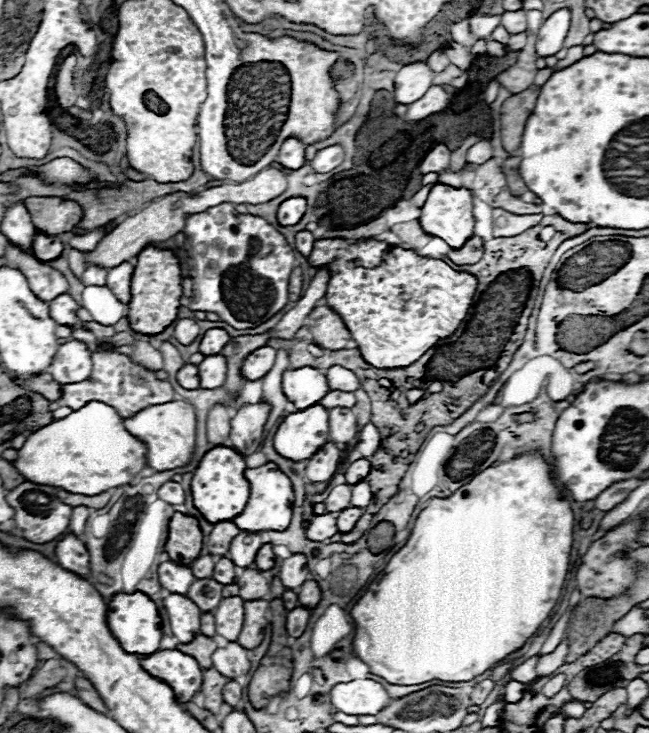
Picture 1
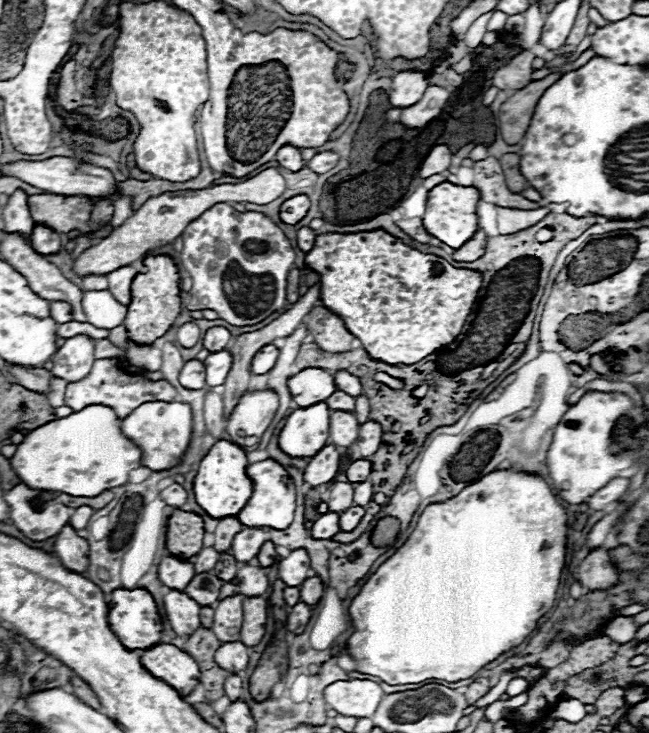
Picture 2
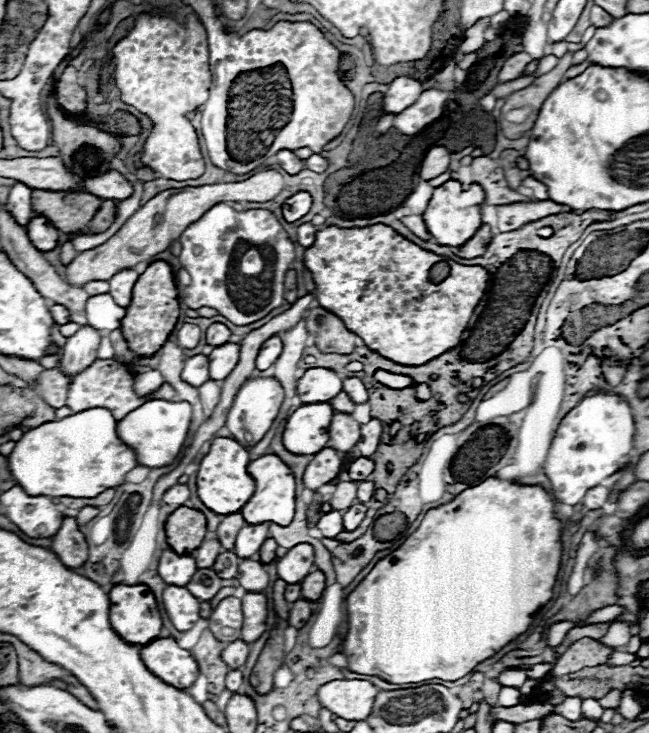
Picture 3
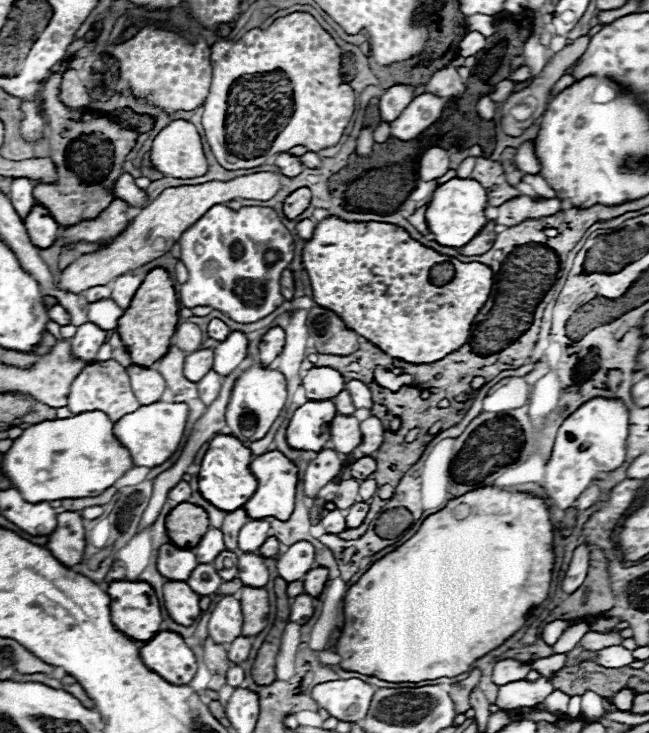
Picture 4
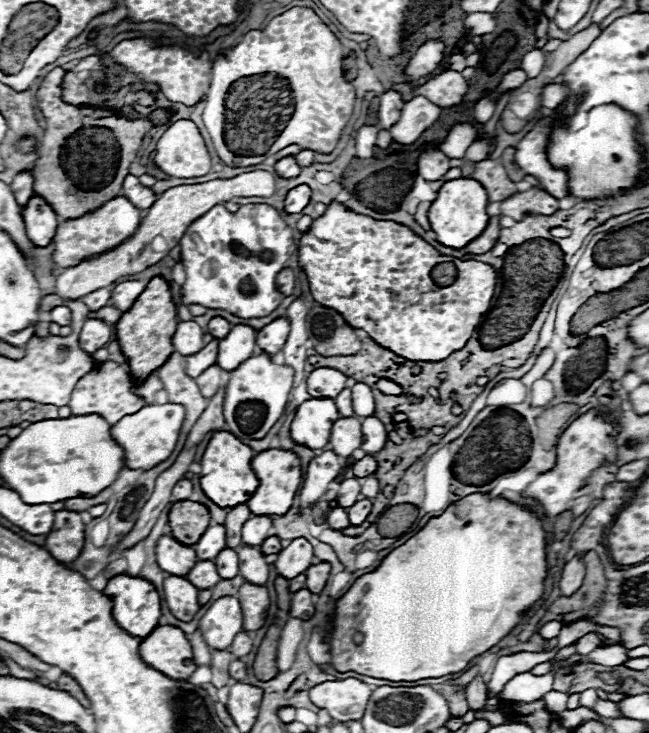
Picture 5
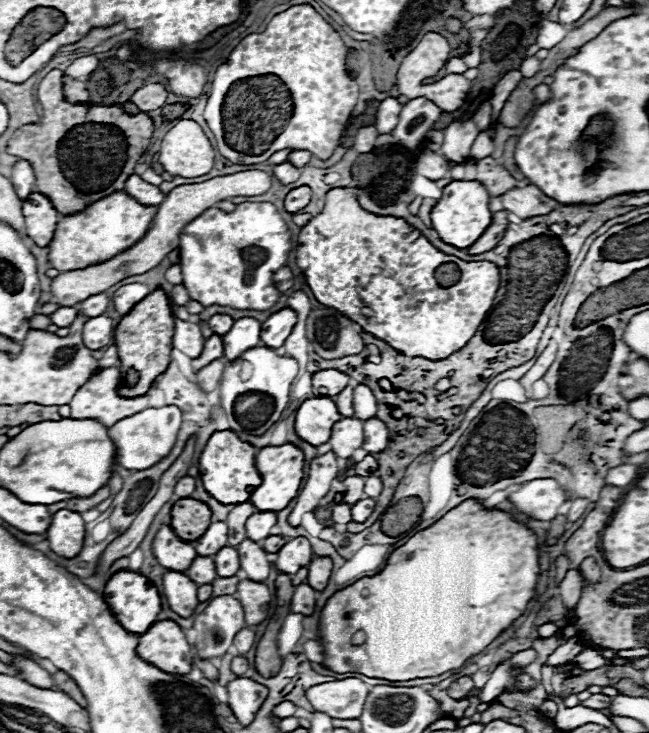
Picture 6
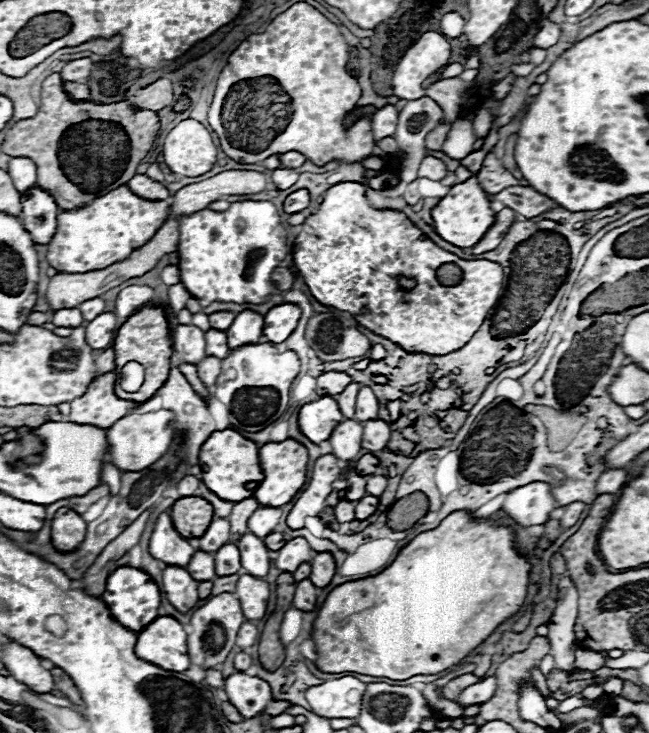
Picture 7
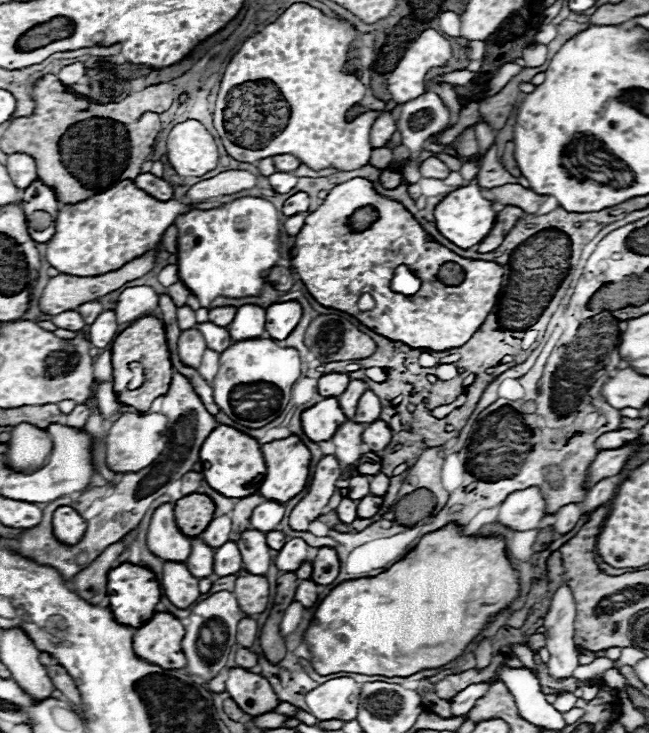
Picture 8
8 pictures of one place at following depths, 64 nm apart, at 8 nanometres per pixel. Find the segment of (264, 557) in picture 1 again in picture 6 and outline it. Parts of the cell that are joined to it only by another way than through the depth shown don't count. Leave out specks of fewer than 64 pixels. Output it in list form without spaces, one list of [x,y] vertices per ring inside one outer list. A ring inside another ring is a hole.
[[[268,536],[266,540],[262,540],[260,542],[262,544],[262,548],[266,550],[266,552],[272,552],[272,554],[276,554],[286,542],[284,542],[284,538],[282,536]]]

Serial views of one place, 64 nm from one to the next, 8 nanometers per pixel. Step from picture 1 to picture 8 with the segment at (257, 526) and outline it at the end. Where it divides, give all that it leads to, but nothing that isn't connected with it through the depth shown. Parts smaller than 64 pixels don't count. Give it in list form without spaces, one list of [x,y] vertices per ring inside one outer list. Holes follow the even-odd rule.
[[[288,436],[262,446],[266,480],[258,490],[266,500],[288,502],[304,490],[310,474],[310,450],[298,436]]]

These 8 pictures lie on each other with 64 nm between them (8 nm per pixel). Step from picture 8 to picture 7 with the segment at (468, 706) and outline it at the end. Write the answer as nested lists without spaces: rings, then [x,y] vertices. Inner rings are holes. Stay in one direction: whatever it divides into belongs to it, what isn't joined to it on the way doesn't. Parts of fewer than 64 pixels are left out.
[[[490,676],[490,678],[486,678],[484,682],[476,682],[476,684],[468,686],[468,688],[456,698],[456,702],[466,704],[466,706],[482,704],[482,702],[488,702],[494,694],[496,694],[496,676]]]

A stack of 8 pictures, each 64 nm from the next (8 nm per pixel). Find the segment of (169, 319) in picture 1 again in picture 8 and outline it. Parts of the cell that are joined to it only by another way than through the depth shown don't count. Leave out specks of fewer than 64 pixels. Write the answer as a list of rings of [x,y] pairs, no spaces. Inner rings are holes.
[[[142,316],[138,320],[134,320],[134,324],[130,324],[128,328],[124,328],[114,344],[112,344],[112,368],[114,368],[114,392],[116,398],[120,402],[124,402],[126,406],[132,406],[140,412],[146,412],[152,404],[152,400],[156,400],[158,396],[166,394],[170,380],[172,380],[172,362],[170,362],[170,350],[166,344],[166,332],[164,332],[164,324],[154,316]],[[128,362],[140,362],[144,366],[144,384],[136,390],[128,390],[126,384],[130,380],[130,370],[128,370]]]

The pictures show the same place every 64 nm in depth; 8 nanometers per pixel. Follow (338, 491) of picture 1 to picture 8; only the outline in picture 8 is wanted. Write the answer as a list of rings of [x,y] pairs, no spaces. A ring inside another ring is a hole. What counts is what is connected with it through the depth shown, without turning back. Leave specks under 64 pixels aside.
[[[352,476],[350,478],[350,486],[348,486],[348,498],[350,500],[362,500],[362,496],[370,494],[370,484],[366,480],[366,476]]]

